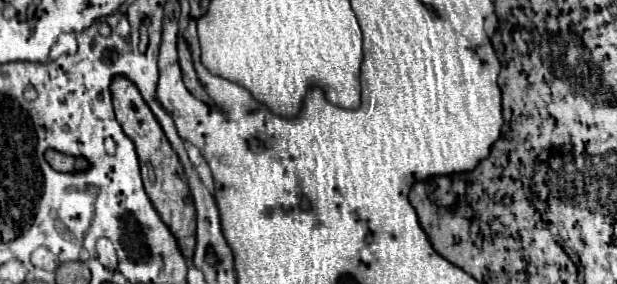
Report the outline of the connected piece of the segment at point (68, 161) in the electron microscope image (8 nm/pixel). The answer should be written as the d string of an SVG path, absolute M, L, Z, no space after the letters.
M46 151L46 161L50 163L52 169L62 171L62 173L76 173L82 171L82 167L74 167L74 157L72 155L64 155L60 151Z

